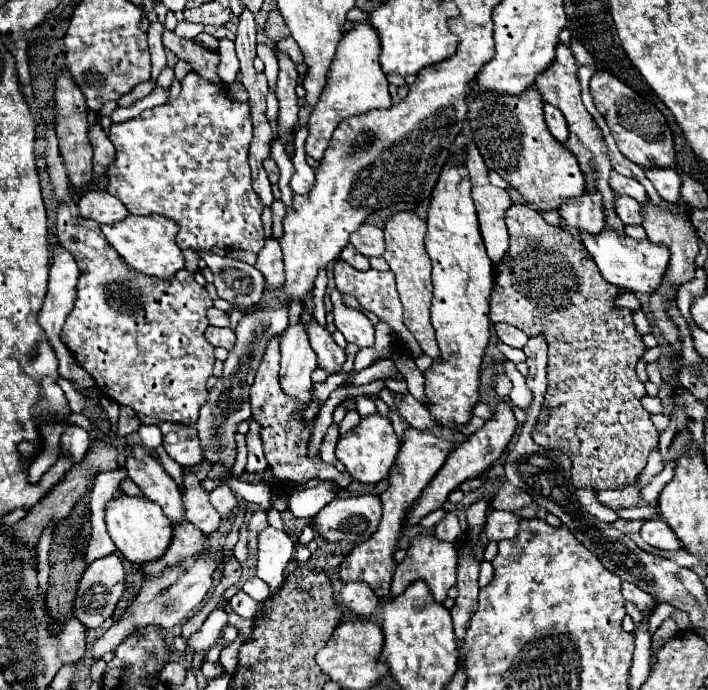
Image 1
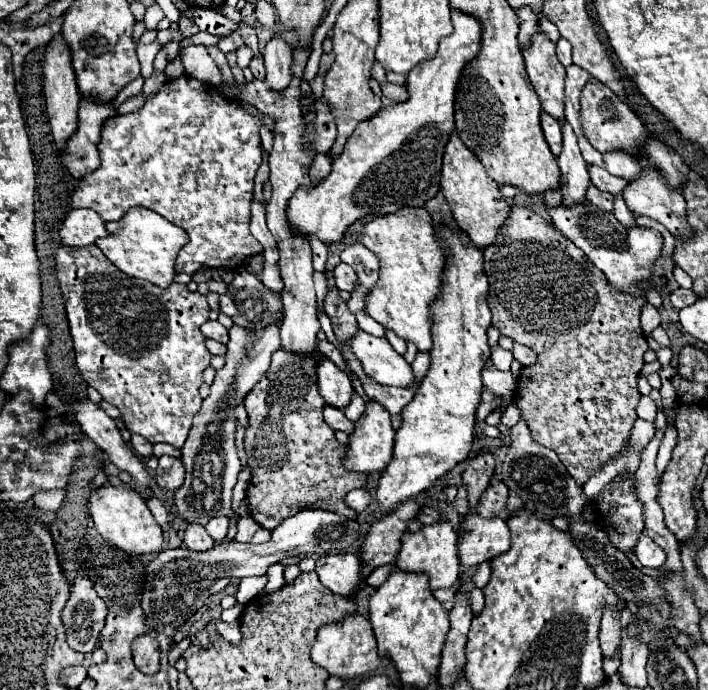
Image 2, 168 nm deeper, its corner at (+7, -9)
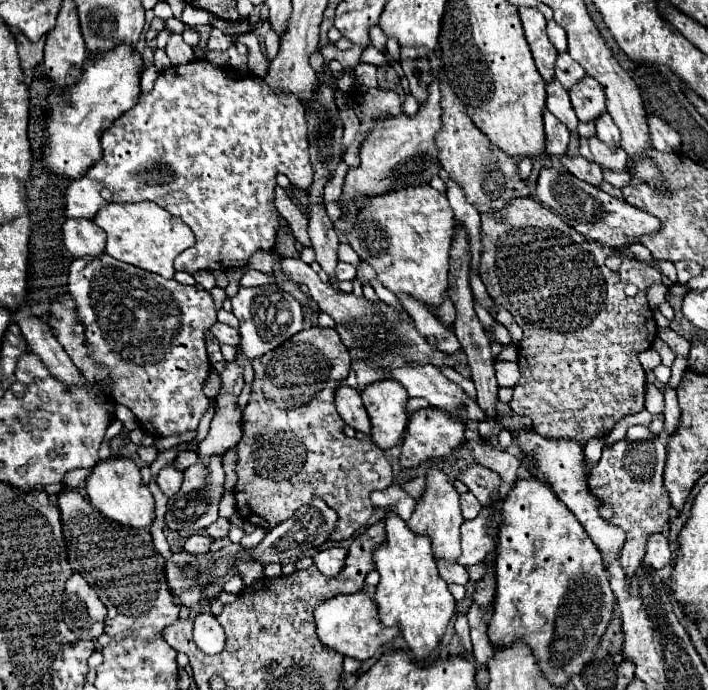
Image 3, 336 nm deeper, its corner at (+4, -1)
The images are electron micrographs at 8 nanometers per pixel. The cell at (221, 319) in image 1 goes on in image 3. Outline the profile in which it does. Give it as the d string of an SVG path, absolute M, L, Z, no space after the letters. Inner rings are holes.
M213 323L213 327L211 327L211 333L215 335L215 339L219 339L221 343L227 343L227 345L237 345L239 343L239 333L233 329L233 327L229 327L229 325L225 325L225 323Z

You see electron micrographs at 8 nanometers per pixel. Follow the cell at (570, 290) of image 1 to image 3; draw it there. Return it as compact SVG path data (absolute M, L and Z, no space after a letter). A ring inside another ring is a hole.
M523 197L523 199L513 199L507 203L505 209L493 213L493 215L481 215L481 241L483 241L483 253L481 253L481 267L479 267L479 275L487 287L487 293L493 297L493 301L501 307L505 307L513 319L517 321L517 325L523 329L524 338L518 345L519 371L521 371L521 379L519 383L513 387L513 399L511 399L511 409L517 415L525 415L533 421L533 429L539 431L539 435L547 435L547 439L575 439L581 447L585 447L591 439L603 439L623 417L627 415L635 415L639 411L643 411L643 403L645 403L645 371L637 359L637 355L645 349L651 347L651 343L657 337L657 325L653 319L653 311L647 305L647 289L651 287L651 283L661 283L661 273L651 267L649 263L637 261L635 257L629 257L627 253L619 253L615 249L603 247L595 241L589 241L587 237L579 235L573 227L569 227L559 215L555 215L551 209L543 207L539 201L531 199L531 197ZM627 285L635 285L637 287L637 295L627 295L625 287Z

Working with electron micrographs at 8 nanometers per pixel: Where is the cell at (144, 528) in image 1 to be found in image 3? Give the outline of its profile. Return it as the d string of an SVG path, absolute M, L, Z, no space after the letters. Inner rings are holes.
M111 457L107 461L99 461L85 481L85 491L91 505L101 511L103 517L135 529L149 529L153 525L155 501L149 487L141 481L139 467L131 459Z

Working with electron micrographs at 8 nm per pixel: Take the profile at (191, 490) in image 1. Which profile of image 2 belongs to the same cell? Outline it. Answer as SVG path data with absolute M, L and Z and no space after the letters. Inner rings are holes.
M186 525L184 543L190 551L208 551L214 547L214 539L200 525Z

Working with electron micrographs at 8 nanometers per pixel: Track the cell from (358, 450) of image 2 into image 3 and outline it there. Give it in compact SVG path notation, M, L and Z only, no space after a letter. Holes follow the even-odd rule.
M381 379L367 385L361 399L371 419L371 439L381 451L389 451L407 425L405 403L409 395L405 387L395 379Z

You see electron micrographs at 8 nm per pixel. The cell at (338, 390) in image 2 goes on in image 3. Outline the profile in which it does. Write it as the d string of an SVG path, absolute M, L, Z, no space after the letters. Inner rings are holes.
M345 381L339 383L339 387L335 389L335 407L349 427L369 433L371 423L369 423L365 407L363 407L361 395L355 387L349 387Z

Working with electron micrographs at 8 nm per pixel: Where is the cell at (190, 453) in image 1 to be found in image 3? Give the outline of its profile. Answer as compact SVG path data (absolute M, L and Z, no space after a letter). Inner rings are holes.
M169 463L167 467L163 467L157 475L157 485L167 497L173 497L179 491L181 481L183 481L183 473L175 467L175 463Z

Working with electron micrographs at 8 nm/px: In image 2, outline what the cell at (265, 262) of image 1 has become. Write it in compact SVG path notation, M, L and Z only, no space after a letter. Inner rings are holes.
M270 325L264 331L256 331L254 337L248 337L248 331L242 327L232 327L230 329L230 341L228 341L228 353L226 353L226 365L216 373L216 379L210 387L210 395L204 399L202 409L196 413L192 431L182 447L182 463L186 467L186 481L184 485L174 493L174 513L186 521L186 523L198 523L206 525L210 519L220 517L220 515L230 515L230 497L232 497L232 487L236 483L236 477L240 473L240 461L236 455L234 447L234 433L236 433L236 415L234 409L240 401L244 401L246 393L262 379L262 375L270 367L270 357L274 351L280 349L280 325Z

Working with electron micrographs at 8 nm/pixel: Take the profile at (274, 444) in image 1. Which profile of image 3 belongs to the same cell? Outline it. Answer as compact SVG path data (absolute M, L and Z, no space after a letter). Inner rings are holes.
M307 327L287 339L287 343L265 353L253 361L255 381L251 387L251 399L243 411L243 437L237 449L237 511L239 515L259 527L273 529L279 521L289 519L301 505L307 505L313 497L321 497L331 509L337 511L339 523L333 541L351 537L373 513L369 493L375 489L387 489L393 481L391 465L385 453L375 447L371 439L349 438L343 433L345 421L333 405L333 393L341 379L347 377L351 367L351 355L343 345L335 329Z

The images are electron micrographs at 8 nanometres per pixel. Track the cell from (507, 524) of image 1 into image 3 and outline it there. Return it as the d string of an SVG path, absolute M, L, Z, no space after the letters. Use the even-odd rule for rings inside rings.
M483 507L475 519L467 519L461 525L461 555L459 565L469 567L481 563L497 547L497 535L501 529L501 511Z

